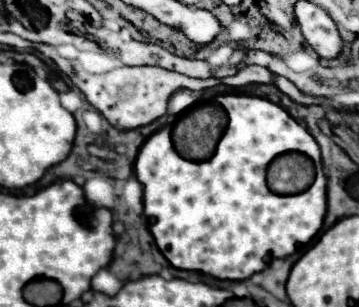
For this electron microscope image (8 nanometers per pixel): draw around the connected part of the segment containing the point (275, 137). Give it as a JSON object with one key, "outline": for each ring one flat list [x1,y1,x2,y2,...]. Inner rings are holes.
{"outline":[[224,94,224,96,218,96,216,102,226,110,228,114,228,128,224,132,224,136,220,138,218,146,216,146,216,152,210,160,204,160,204,162,192,162,192,160,184,160,182,156,178,156,178,152,174,150,172,146,172,140,170,140,170,128,162,128,158,132,154,132,140,148,138,156,136,156,136,162,134,162,134,174,138,178,138,182,144,186,144,216,148,218,148,224,150,224,150,232,154,236,154,242,156,246,160,248,160,252,164,254,164,258,174,266,174,268,180,268,180,270,194,270,194,272,202,272,202,274,208,274,212,278,218,278,218,280,246,280,250,278,252,274,256,272,262,272,264,268,268,268,272,262,280,260,280,258,286,258,290,256,296,246,300,244,308,244,316,234,318,230,322,228,322,222,324,222,324,214,326,214,326,178,324,178,324,172,322,172,322,164,320,164,320,148,316,144,316,140,284,110,280,108,278,104,270,102,270,100,264,100,264,98,254,98,254,96,238,96,238,94],[282,152,302,152,306,154,308,158,314,160,314,164,320,164,320,186,312,186,308,190,304,190,302,194,296,194,296,196,278,196,278,194,272,194,266,186,266,166,270,164,270,158,282,154]]}

